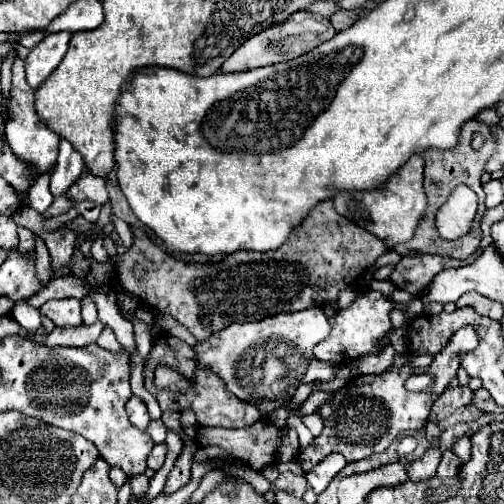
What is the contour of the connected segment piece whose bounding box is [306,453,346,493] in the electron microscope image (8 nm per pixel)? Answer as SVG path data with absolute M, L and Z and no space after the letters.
M330 453L328 457L324 457L318 465L314 465L312 471L308 471L306 479L310 483L310 487L314 489L314 493L322 493L328 483L346 467L346 459L342 457L342 453Z

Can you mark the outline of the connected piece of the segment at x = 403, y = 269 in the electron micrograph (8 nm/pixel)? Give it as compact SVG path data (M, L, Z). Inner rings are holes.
M414 253L406 255L392 271L390 281L412 295L424 293L424 289L432 283L434 275L444 271L446 267L460 267L462 261L446 257L446 255L426 255L426 253Z

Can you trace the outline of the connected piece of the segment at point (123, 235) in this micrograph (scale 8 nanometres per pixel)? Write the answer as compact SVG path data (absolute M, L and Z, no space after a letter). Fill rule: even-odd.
M112 217L112 223L114 223L114 229L116 229L116 233L118 233L119 238L122 239L124 249L126 249L126 251L130 251L130 249L132 249L132 243L134 243L130 227L128 227L122 219L118 219L118 217Z

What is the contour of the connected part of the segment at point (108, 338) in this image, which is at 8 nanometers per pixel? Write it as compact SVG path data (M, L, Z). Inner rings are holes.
M106 327L106 329L102 331L102 335L98 337L96 343L102 345L102 349L106 349L106 351L110 351L110 353L120 353L120 351L122 351L122 345L116 341L116 335L114 335L114 331L112 331L110 327Z

